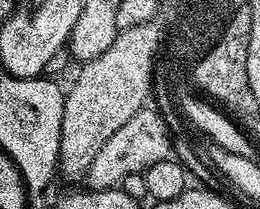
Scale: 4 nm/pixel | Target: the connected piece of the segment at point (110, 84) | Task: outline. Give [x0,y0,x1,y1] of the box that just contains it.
[59,21,162,184]

